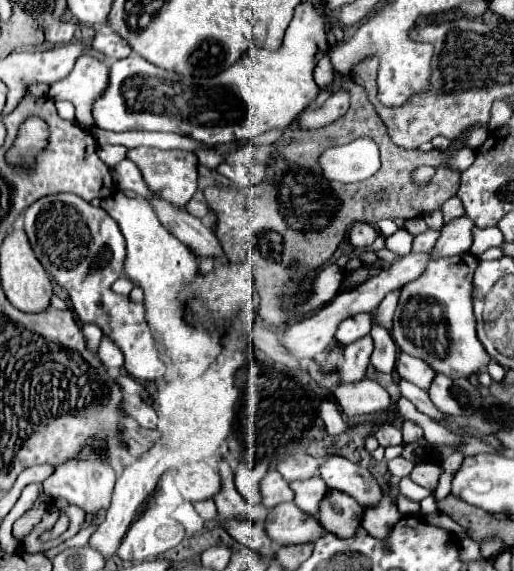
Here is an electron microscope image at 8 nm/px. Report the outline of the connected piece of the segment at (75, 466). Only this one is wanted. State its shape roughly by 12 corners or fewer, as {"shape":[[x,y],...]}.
{"shape":[[101,451],[57,467],[43,493],[85,511],[109,507],[115,471]]}

